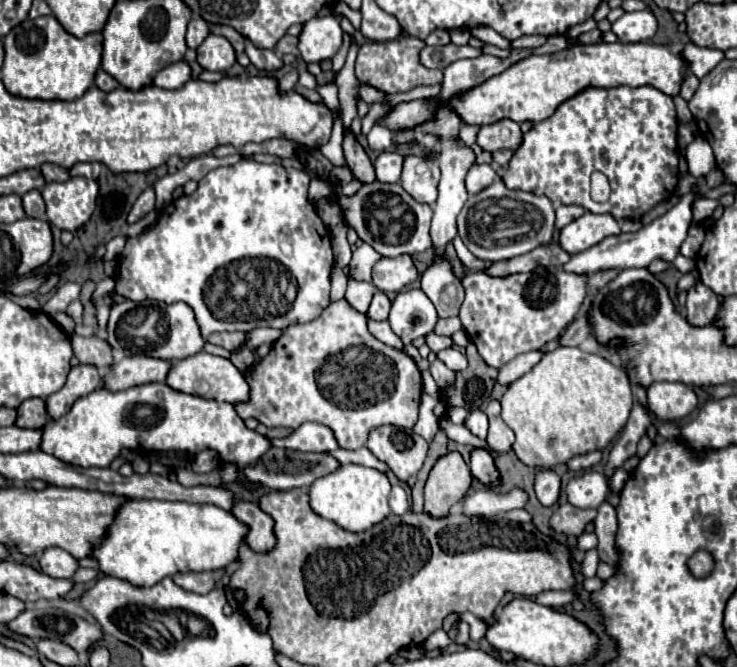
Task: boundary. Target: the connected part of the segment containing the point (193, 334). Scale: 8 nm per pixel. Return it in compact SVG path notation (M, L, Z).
M123 300L111 308L107 330L109 330L107 342L113 348L115 358L145 354L161 360L181 360L197 354L205 344L193 310L183 302L159 306L157 302Z

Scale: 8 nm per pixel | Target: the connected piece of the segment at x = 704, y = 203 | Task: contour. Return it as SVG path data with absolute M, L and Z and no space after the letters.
M697 198L695 202L693 202L693 224L701 224L703 220L707 220L711 214L713 214L713 210L715 210L715 206L717 206L717 200L711 200L711 198Z

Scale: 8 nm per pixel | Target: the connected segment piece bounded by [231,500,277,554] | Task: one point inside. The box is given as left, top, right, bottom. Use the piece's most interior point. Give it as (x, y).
(261, 538)

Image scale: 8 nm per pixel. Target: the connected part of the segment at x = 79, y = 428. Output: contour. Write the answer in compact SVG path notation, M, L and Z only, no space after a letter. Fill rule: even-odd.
M143 384L123 392L109 392L109 390L95 390L83 398L79 398L67 416L59 420L49 420L43 432L43 450L63 462L77 464L81 468L107 468L123 448L131 450L185 450L197 454L205 448L213 448L221 454L221 460L235 462L239 468L245 464L253 464L257 458L263 456L269 448L269 440L255 430L249 430L243 420L237 416L233 404L207 400L201 396L191 396L183 392L171 390L167 384Z

